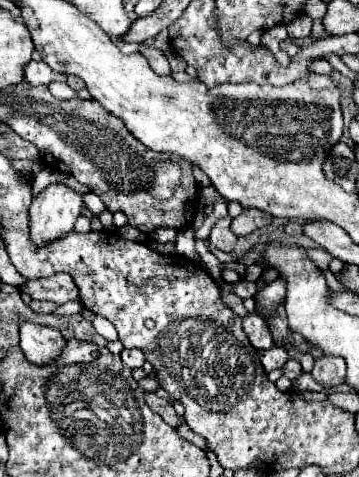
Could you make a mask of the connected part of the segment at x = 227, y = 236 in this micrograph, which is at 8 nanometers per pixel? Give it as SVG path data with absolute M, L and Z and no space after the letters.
M221 218L213 230L211 230L211 236L209 236L209 244L217 250L223 250L223 252L233 252L235 248L235 242L237 242L237 236L231 232L229 228L231 224L231 218Z

